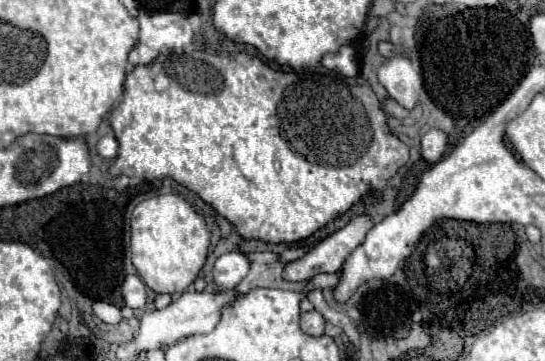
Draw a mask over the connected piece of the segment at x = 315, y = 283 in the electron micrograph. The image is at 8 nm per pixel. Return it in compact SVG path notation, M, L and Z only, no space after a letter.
M341 271L337 273L319 273L317 277L313 277L309 289L321 289L321 287L333 287L337 281L341 279Z

